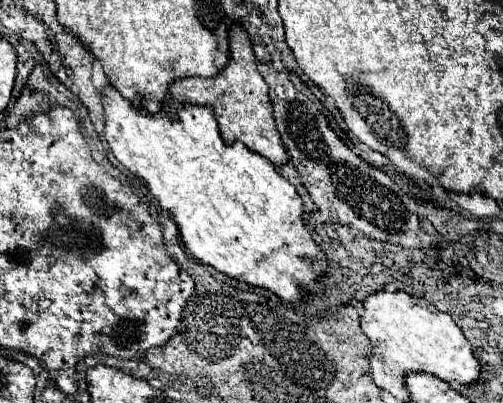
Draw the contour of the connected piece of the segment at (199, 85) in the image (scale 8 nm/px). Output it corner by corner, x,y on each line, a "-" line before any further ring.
230,26
230,64
214,78
184,78
174,80
170,86
170,112
176,116
180,106
198,104
212,106
216,112
216,120
220,134
226,144
242,142
246,148
254,150
260,156
266,156
272,164
284,166
288,162
288,154
276,130
274,114
270,108
268,84
260,76
254,64
254,50
250,46
248,34
242,26

